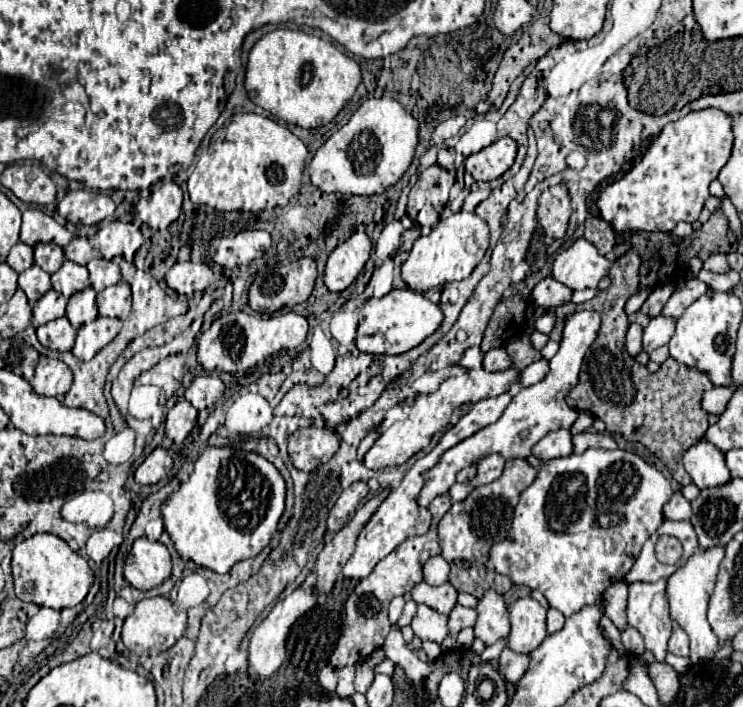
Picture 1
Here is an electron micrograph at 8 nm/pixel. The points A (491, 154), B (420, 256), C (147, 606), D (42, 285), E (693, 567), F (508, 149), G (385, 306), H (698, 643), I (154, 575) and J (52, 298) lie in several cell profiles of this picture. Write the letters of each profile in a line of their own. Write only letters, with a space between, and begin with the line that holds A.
A F
B
C
D
E H
G
I
J

